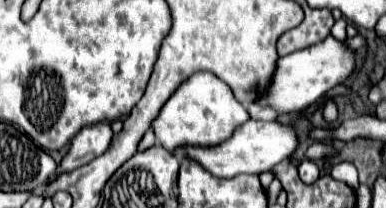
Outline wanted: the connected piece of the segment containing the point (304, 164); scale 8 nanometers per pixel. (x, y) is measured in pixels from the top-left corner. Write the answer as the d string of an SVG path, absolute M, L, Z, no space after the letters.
M309 159L301 161L301 165L299 165L299 177L301 177L305 183L315 183L317 177L319 177L317 165L315 165L313 161L309 161Z

